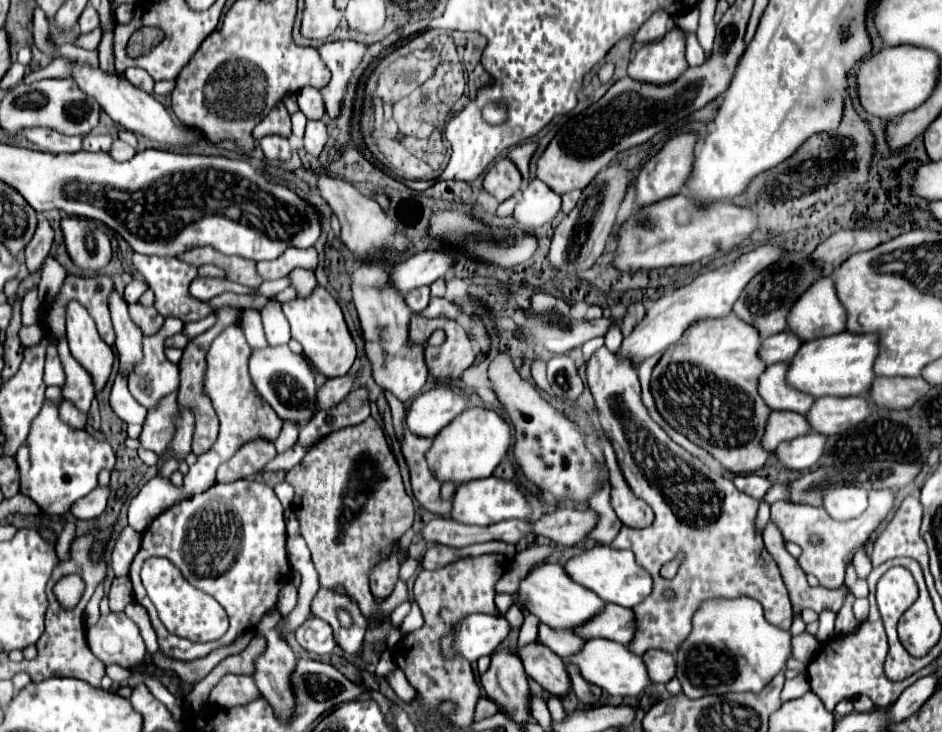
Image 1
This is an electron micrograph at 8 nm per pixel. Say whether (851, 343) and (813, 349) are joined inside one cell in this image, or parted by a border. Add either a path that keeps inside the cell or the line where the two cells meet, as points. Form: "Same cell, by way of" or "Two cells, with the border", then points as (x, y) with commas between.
Same cell, by way of (840, 345), (811, 357), (811, 348)

